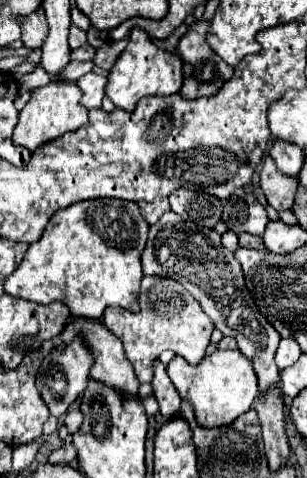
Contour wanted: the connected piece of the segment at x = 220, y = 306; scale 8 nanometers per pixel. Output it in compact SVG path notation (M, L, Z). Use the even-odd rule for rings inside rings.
M165 212L149 230L149 244L143 252L141 264L143 274L147 276L159 274L183 284L213 320L215 328L219 328L223 336L233 336L237 340L237 348L253 360L261 392L279 382L279 370L273 356L281 336L253 302L253 296L245 286L241 264L235 260L233 252L223 248L221 234L213 228L193 228L193 224L187 224L175 212Z

